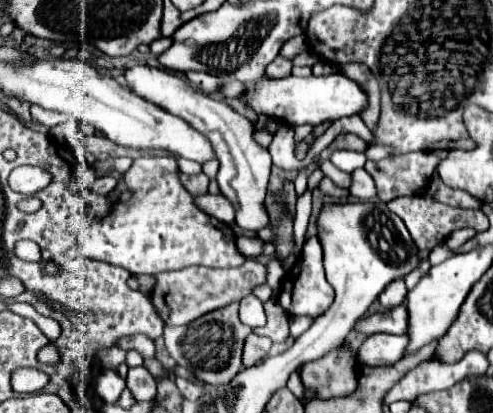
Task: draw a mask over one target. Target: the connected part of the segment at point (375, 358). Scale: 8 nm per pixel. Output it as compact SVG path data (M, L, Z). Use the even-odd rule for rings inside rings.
M376 333L370 335L358 349L358 363L364 367L378 367L378 365L392 365L398 363L408 347L406 335L384 335Z

